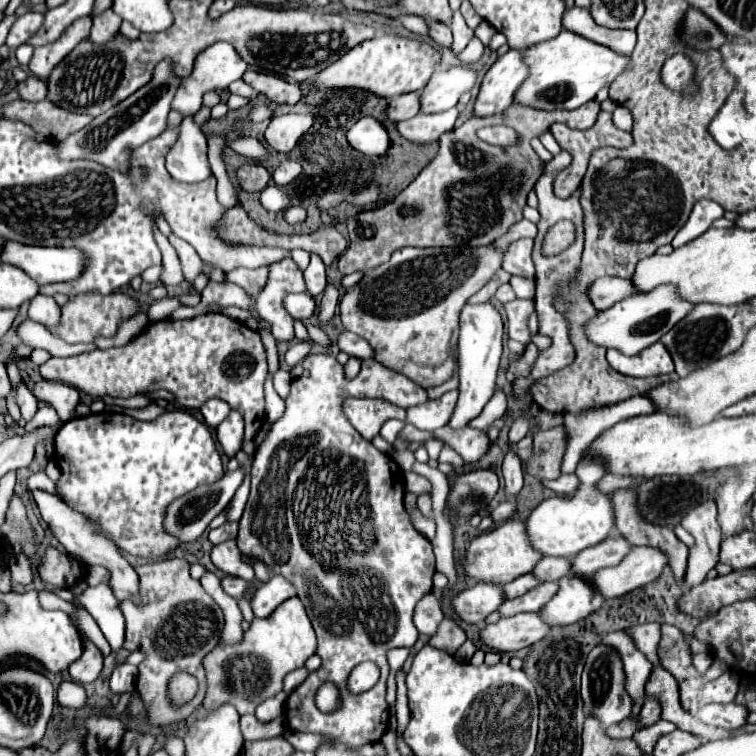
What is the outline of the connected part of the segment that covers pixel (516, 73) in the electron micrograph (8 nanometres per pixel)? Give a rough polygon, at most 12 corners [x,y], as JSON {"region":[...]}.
{"region":[[520,49],[488,69],[474,105],[480,117],[506,111],[528,77]]}

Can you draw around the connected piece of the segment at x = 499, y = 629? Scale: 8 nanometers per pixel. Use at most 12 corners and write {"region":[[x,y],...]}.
{"region":[[518,613],[482,627],[498,653],[520,651],[550,633],[540,613]]}

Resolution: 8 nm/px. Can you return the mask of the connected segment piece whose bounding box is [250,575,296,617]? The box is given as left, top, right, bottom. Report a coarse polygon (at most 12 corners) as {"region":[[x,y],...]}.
{"region":[[272,575],[252,597],[256,617],[268,617],[296,595],[294,583]]}

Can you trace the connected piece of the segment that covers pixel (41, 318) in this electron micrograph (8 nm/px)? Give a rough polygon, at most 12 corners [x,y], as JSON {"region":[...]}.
{"region":[[36,295],[28,317],[48,329],[60,323],[60,307],[52,297]]}

